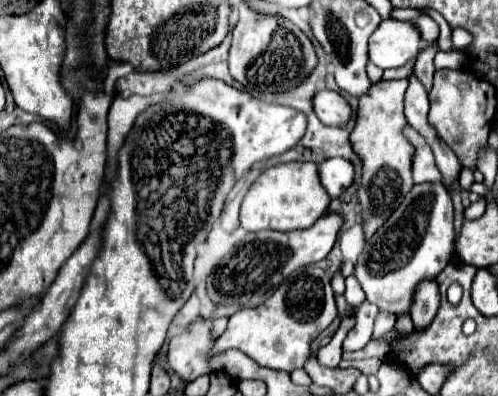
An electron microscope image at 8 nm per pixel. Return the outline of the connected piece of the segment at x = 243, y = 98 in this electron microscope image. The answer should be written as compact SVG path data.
M204 78L196 84L192 84L186 94L178 96L172 94L172 106L176 110L188 110L188 114L204 114L204 118L212 118L212 122L220 122L228 134L232 134L232 158L228 158L228 166L224 166L224 174L220 174L220 182L216 182L216 190L212 190L212 198L208 198L208 218L216 220L222 210L224 196L232 190L234 182L248 172L256 162L262 158L278 156L292 146L300 142L306 130L306 118L298 110L292 110L288 106L278 104L266 104L262 100L256 100L244 92L238 92L236 88Z

